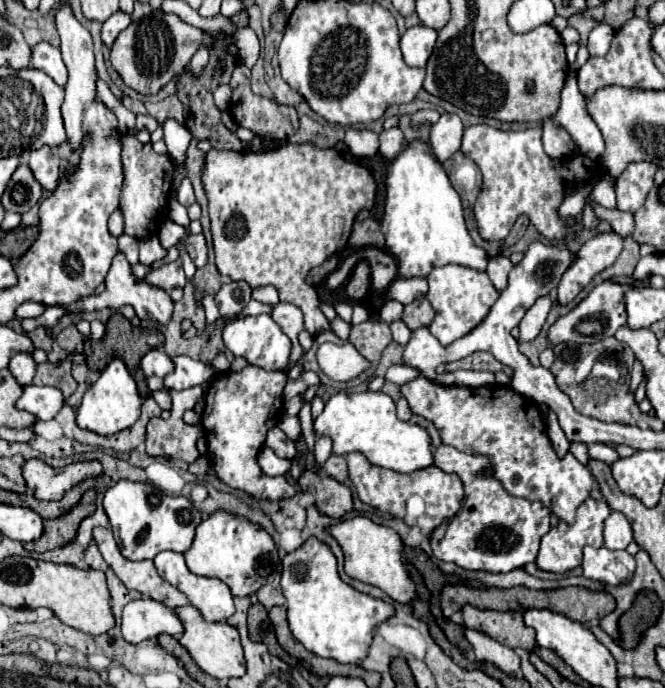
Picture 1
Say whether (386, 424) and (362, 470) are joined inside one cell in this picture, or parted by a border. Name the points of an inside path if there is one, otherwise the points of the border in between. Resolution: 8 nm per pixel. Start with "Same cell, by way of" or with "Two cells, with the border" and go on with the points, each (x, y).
Two cells, with the border (346, 456), (350, 453), (358, 452), (364, 455), (372, 465), (392, 469), (392, 471), (397, 471), (398, 473), (406, 473)

